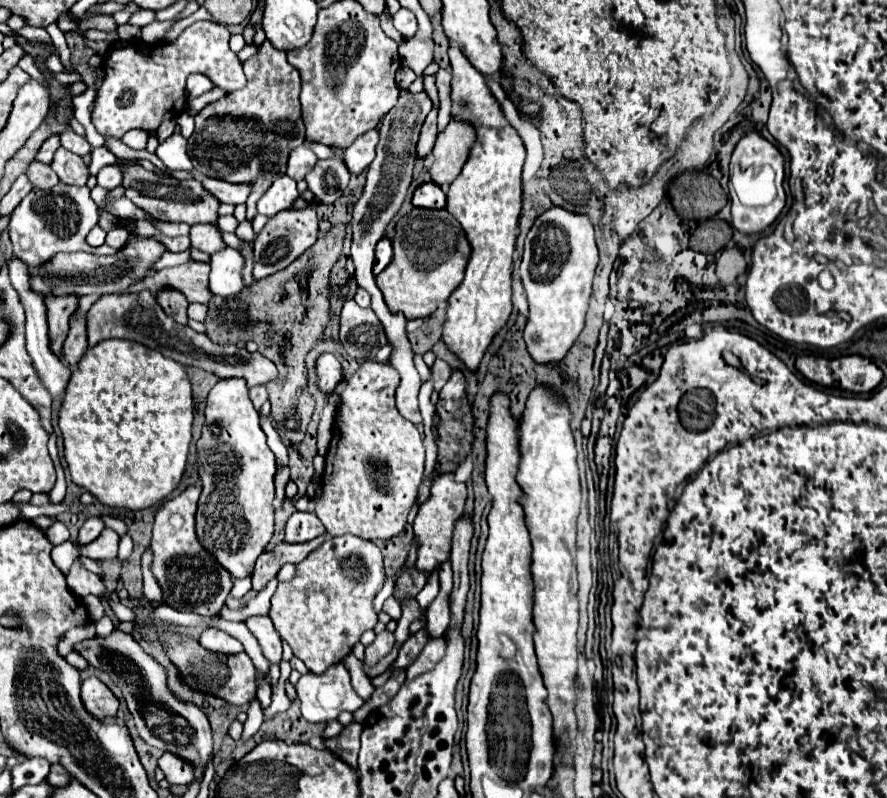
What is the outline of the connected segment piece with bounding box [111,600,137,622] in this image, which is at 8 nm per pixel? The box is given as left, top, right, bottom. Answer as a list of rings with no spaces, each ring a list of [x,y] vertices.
[[[113,600],[113,602],[111,602],[111,608],[115,610],[117,618],[123,620],[123,622],[127,622],[127,620],[135,620],[135,618],[137,618],[137,610],[135,610],[135,608],[127,608],[127,606],[123,606],[119,600]]]

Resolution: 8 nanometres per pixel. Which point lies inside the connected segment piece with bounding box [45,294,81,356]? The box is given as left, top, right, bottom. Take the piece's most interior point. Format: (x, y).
(60, 308)

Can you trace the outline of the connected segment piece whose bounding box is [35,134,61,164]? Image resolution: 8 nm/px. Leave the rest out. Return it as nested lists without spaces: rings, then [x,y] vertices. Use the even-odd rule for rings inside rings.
[[[53,134],[53,136],[49,136],[45,142],[43,142],[43,146],[39,148],[39,152],[37,152],[37,160],[39,162],[45,162],[45,164],[51,164],[51,160],[53,160],[53,154],[55,154],[55,150],[61,146],[61,140],[59,140],[59,134]]]

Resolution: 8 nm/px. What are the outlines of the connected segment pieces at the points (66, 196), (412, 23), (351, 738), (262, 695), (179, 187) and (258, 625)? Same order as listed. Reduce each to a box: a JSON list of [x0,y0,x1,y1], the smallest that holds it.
[[9,182,97,268],[393,8,417,38],[325,722,363,770],[257,672,271,708],[125,164,221,224],[245,616,283,664]]

